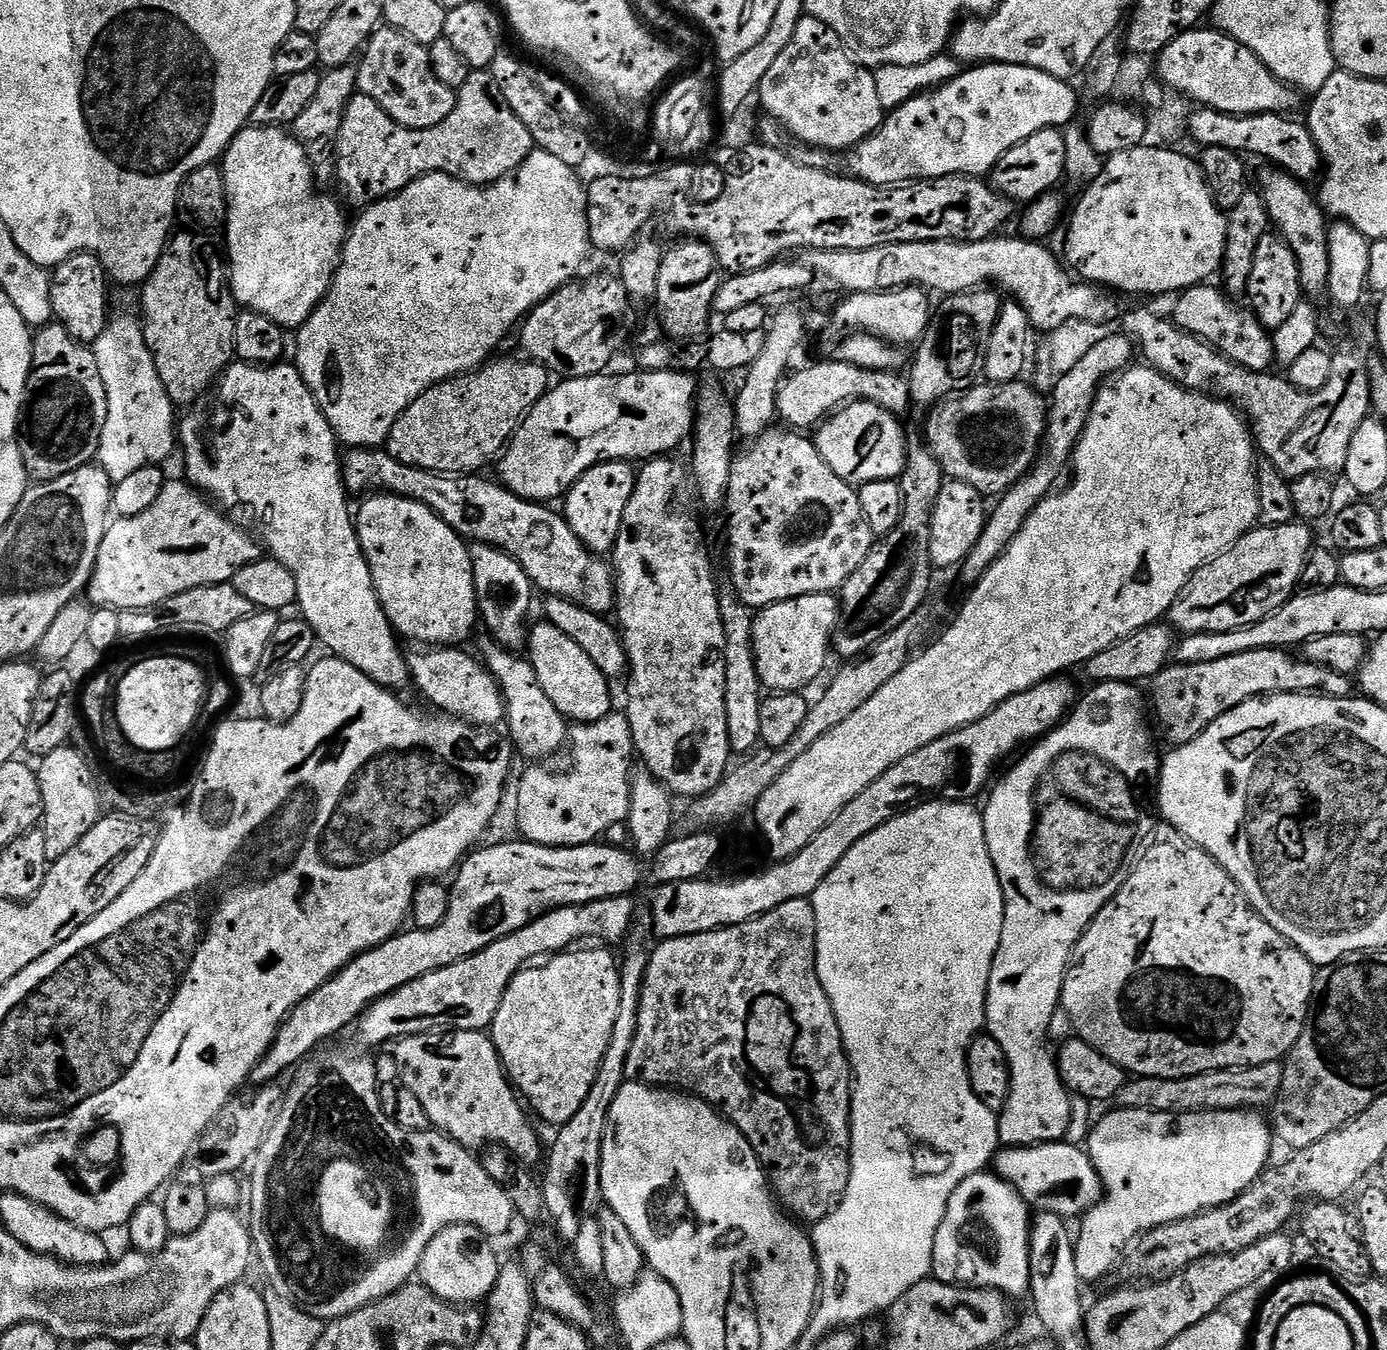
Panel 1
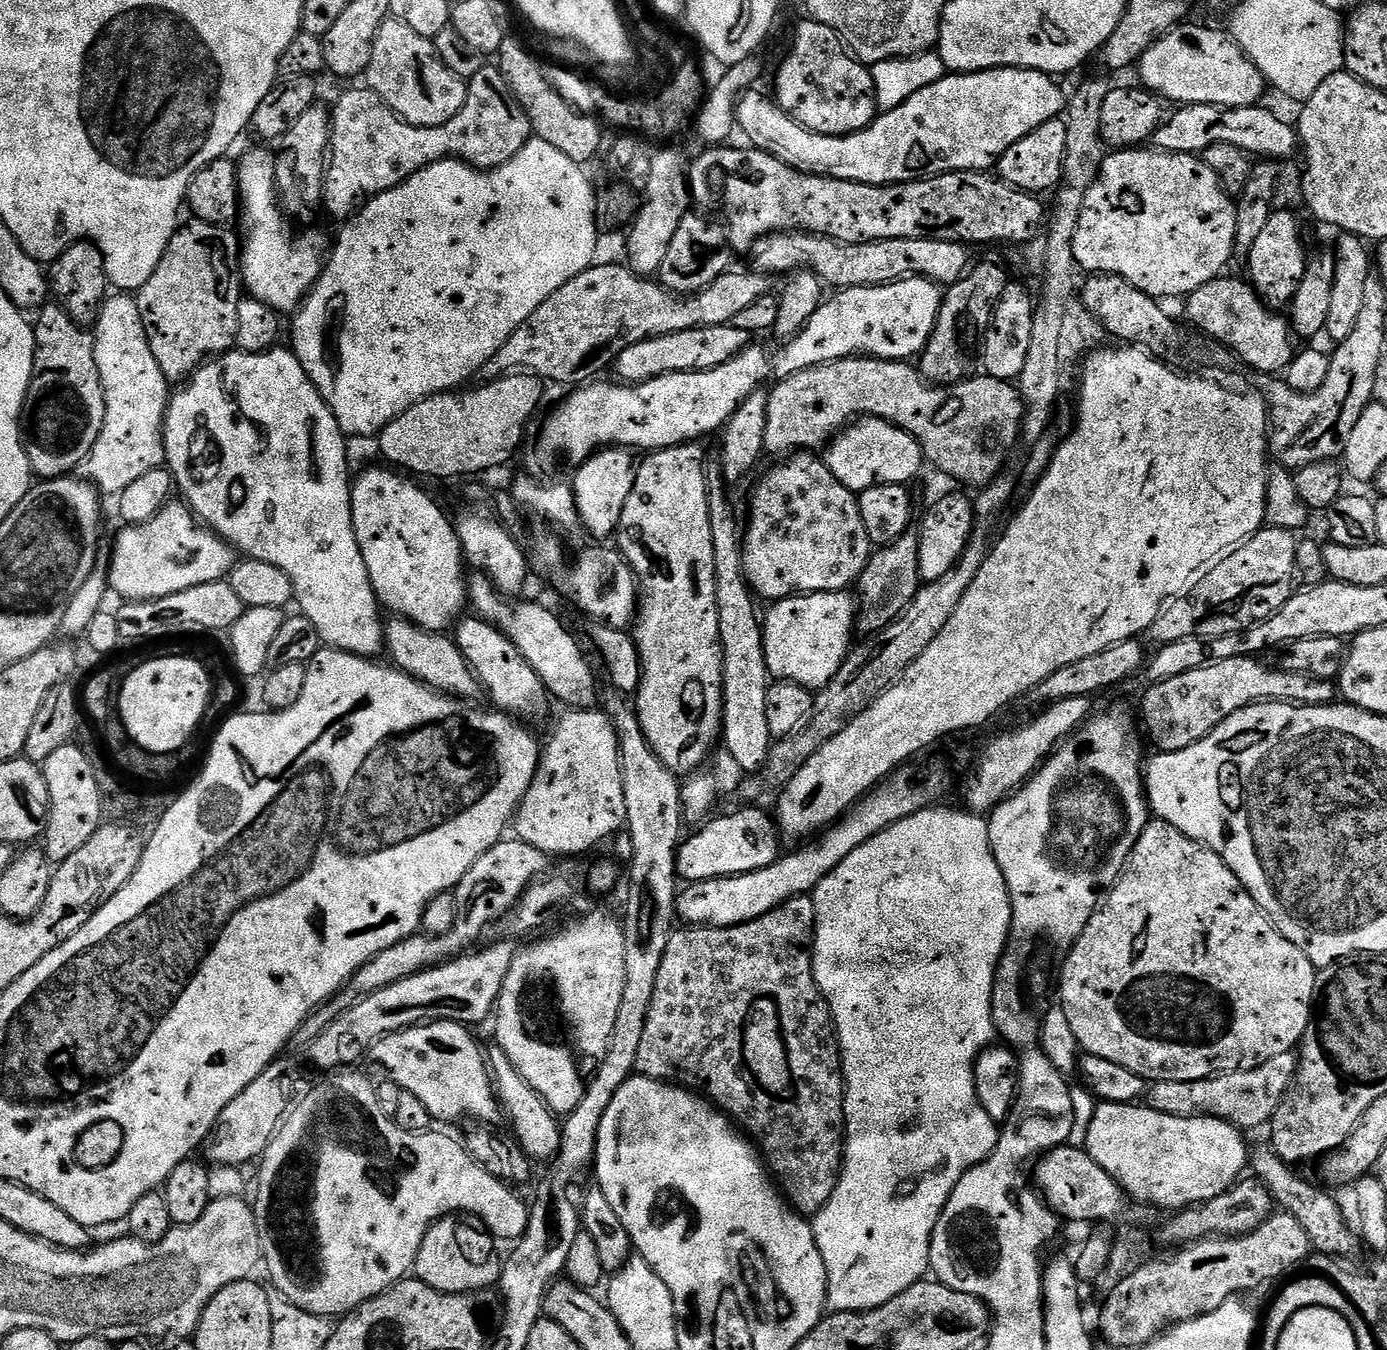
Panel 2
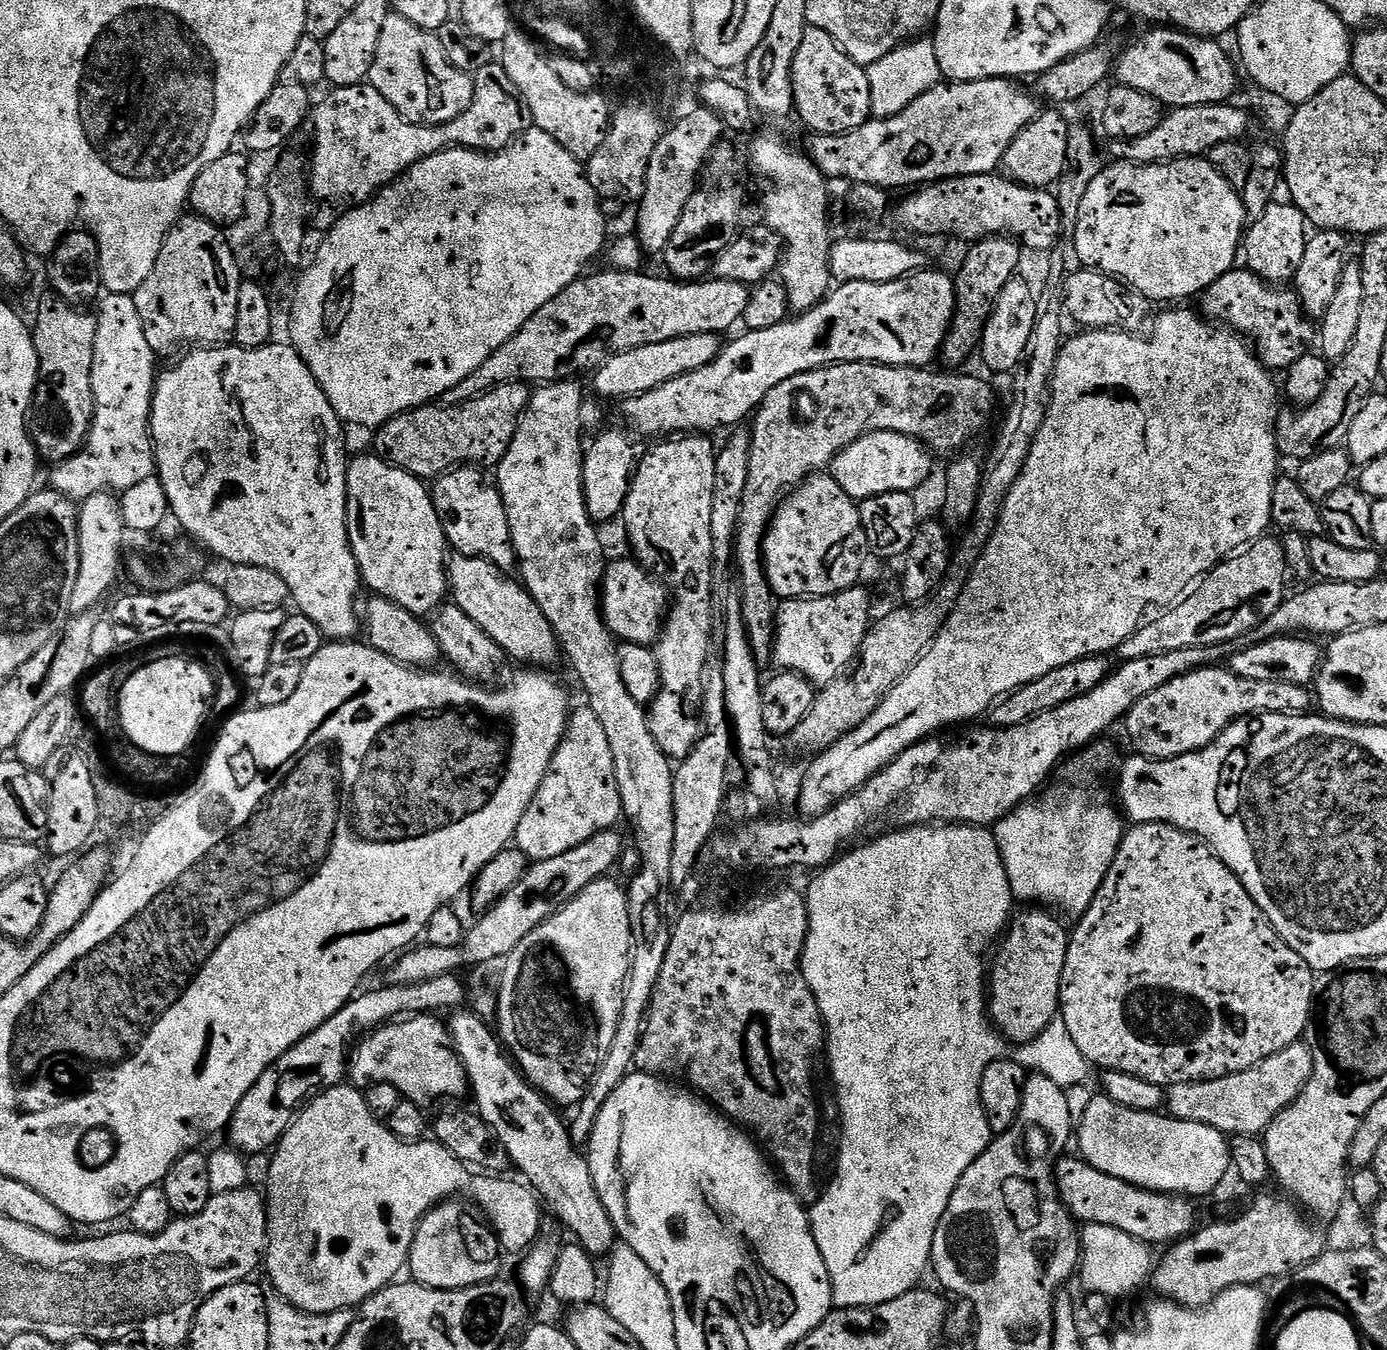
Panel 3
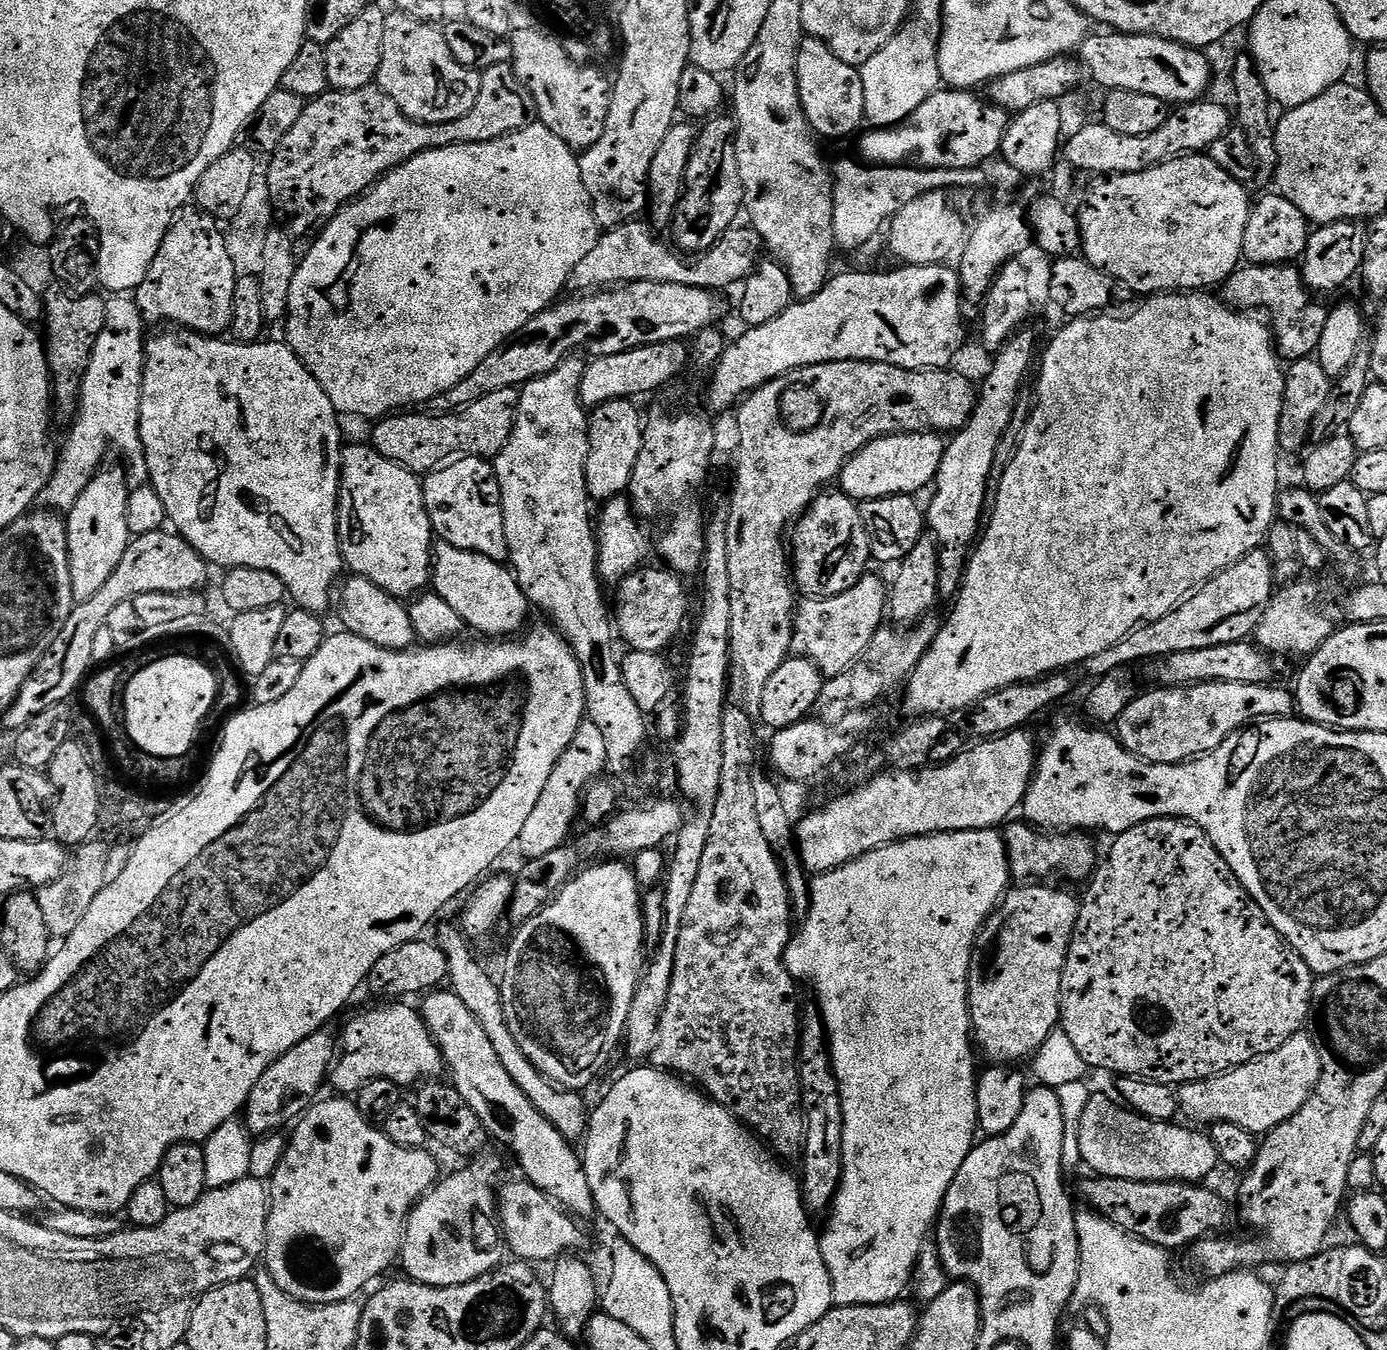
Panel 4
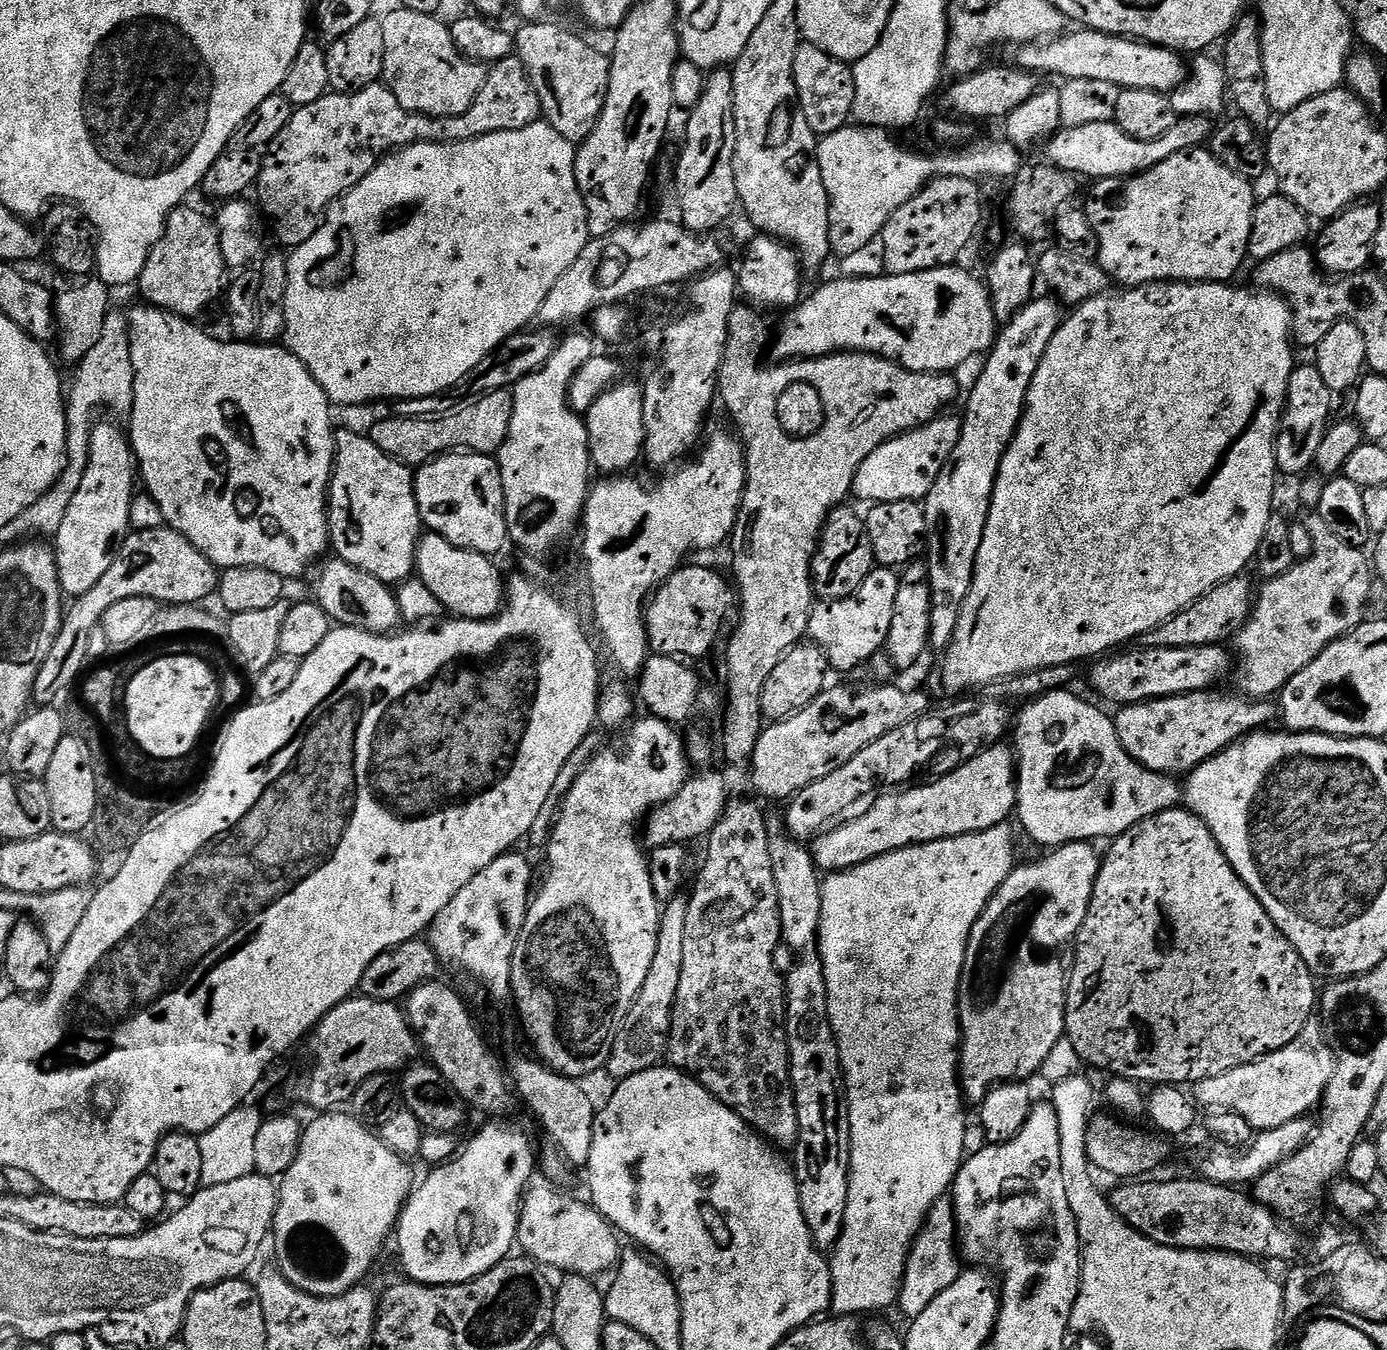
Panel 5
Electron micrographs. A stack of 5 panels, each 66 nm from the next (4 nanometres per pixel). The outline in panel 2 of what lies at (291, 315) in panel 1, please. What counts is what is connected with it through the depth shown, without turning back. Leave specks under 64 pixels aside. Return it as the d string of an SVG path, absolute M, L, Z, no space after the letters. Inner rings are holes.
M252 148L244 157L239 157L240 199L242 201L242 224L244 220L244 236L242 232L242 251L240 254L240 275L247 295L253 300L270 306L281 314L295 313L304 303L304 297L311 292L320 277L320 272L326 263L325 257L320 257L320 248L308 236L292 237L293 225L283 208L280 207L276 180L275 155L271 156L264 148Z

